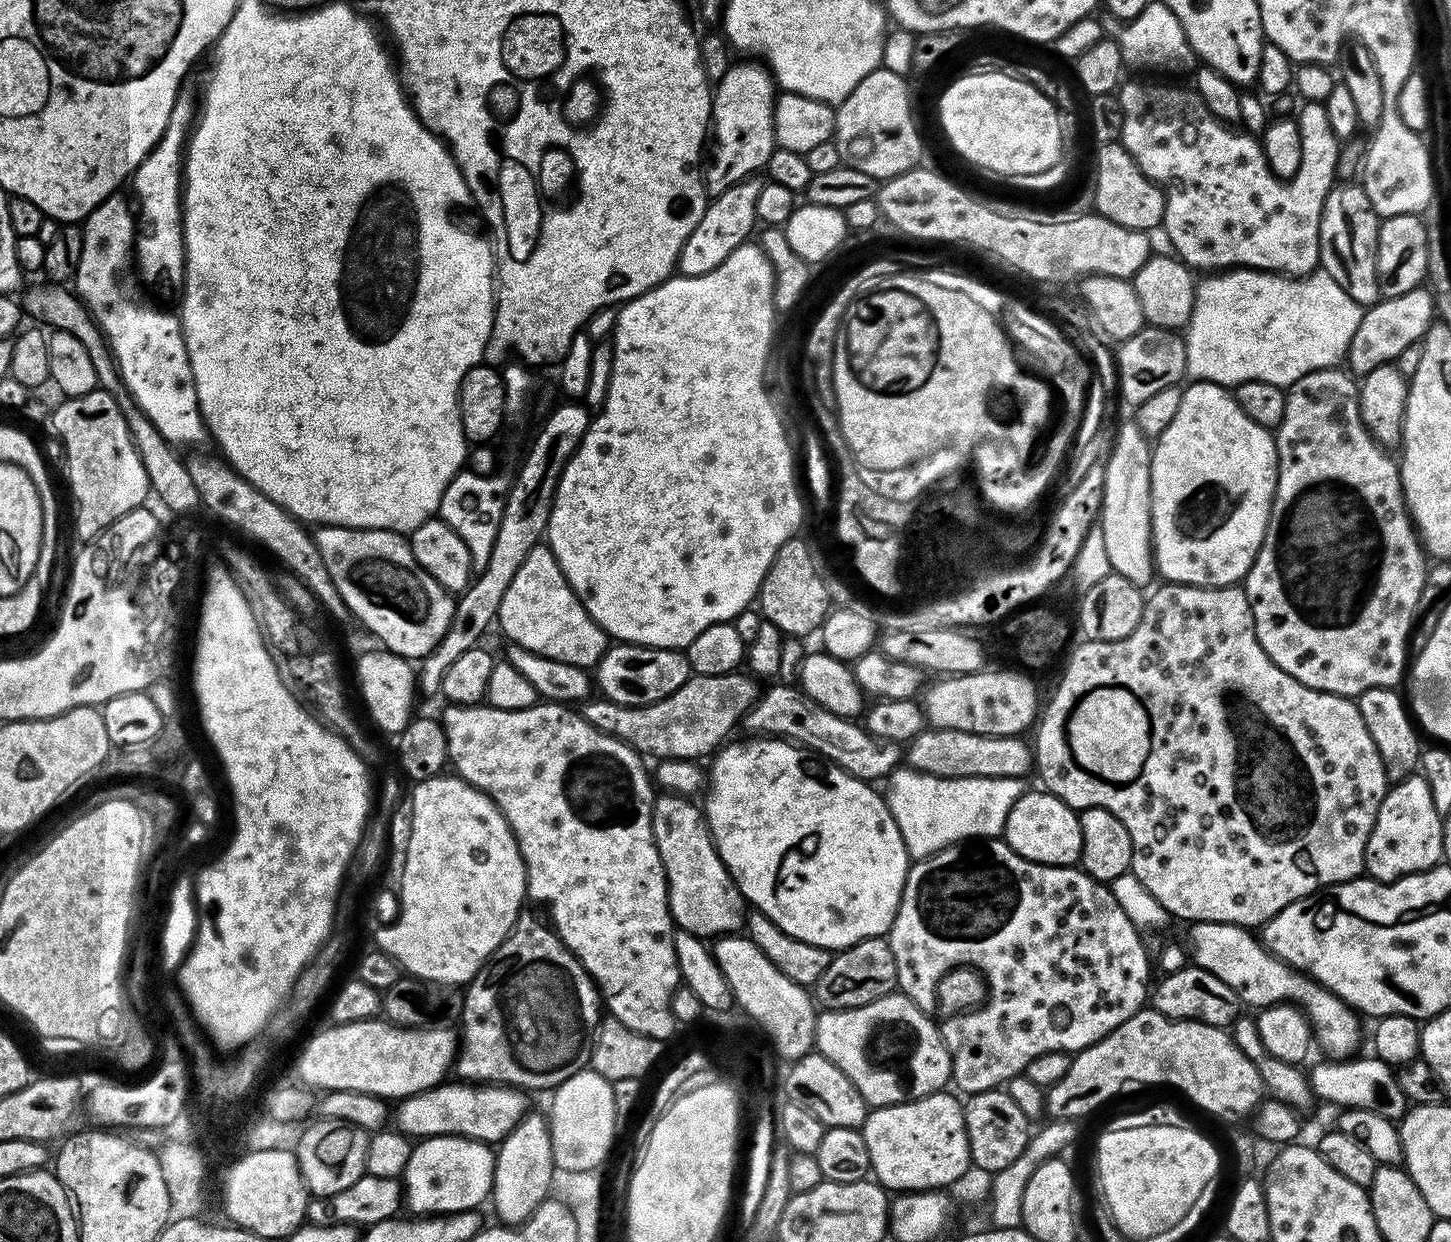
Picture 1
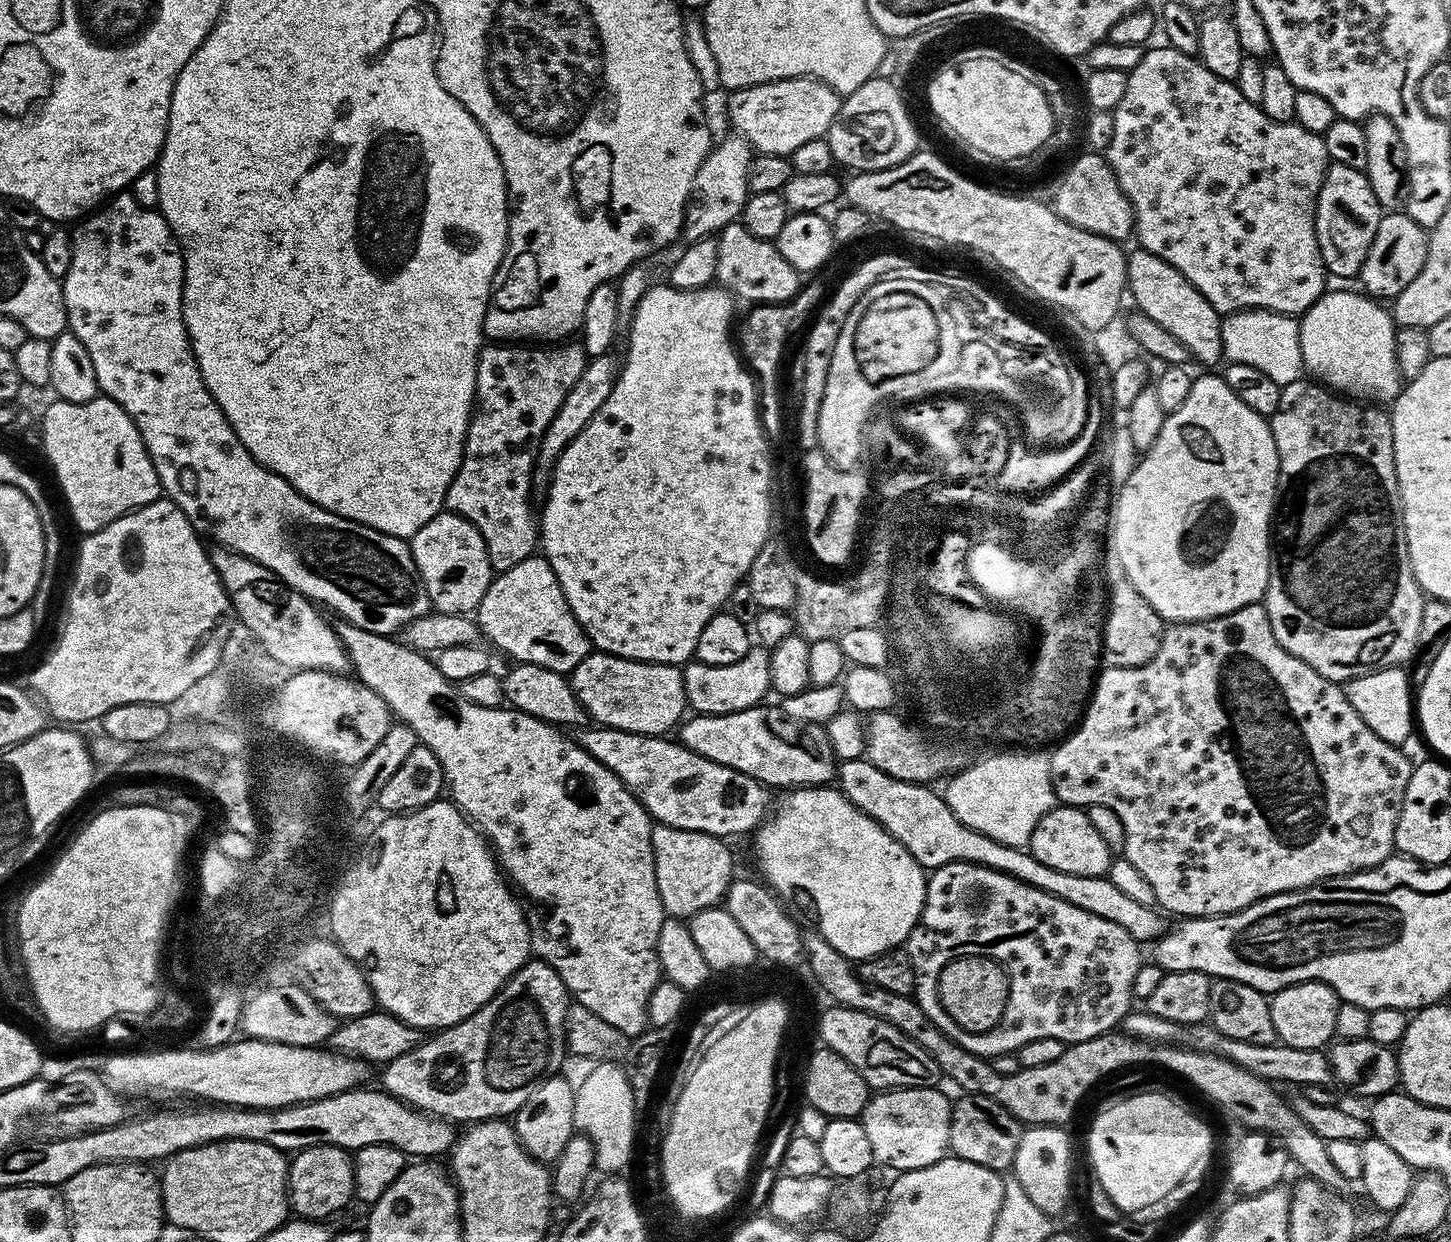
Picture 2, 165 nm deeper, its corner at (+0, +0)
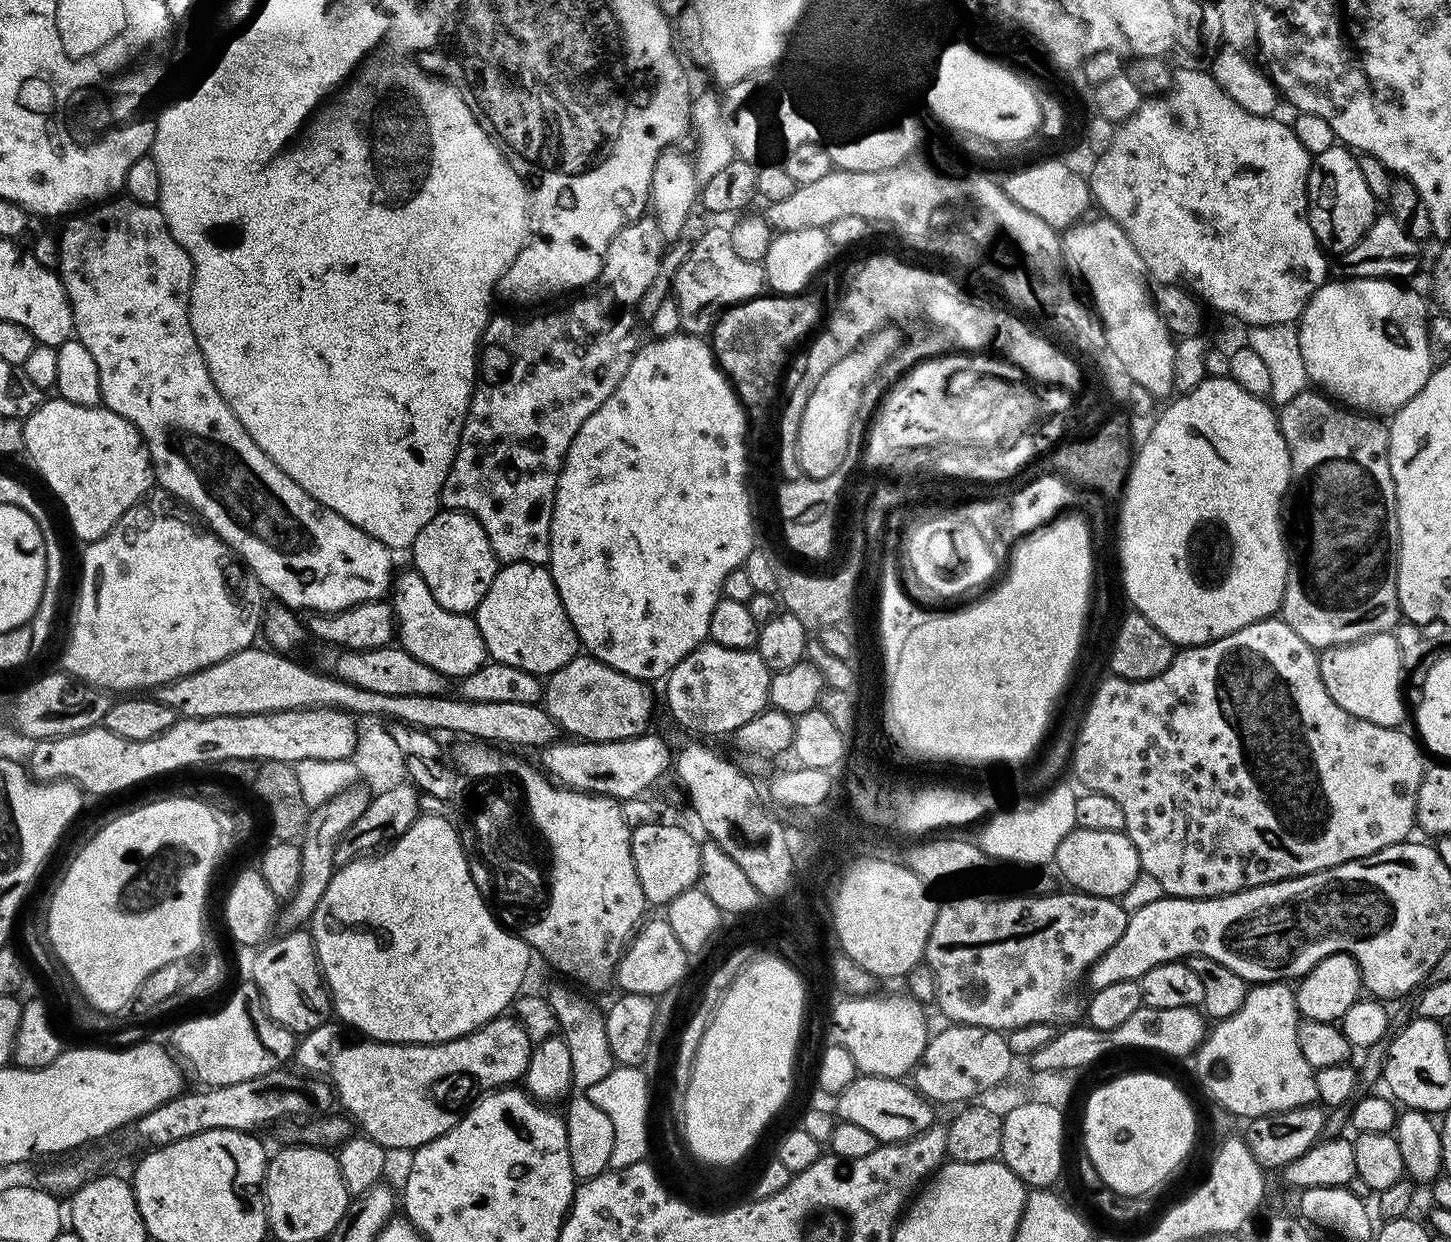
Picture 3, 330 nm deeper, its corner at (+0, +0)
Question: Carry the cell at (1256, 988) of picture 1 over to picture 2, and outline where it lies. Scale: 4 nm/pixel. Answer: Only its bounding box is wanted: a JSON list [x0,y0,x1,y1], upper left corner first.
[838,758,1163,943]

